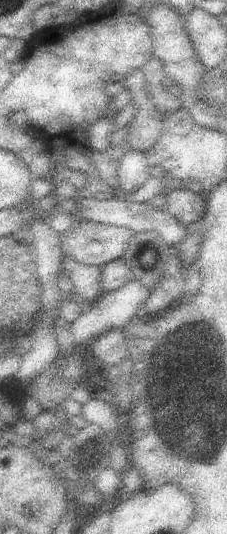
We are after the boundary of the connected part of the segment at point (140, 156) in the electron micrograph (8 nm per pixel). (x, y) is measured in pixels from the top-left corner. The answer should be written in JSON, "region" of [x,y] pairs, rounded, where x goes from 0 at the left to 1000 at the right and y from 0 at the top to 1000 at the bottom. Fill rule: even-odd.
{"region":[[[555,283],[533,294],[511,320],[520,354],[586,361],[678,324],[630,285]]]}

